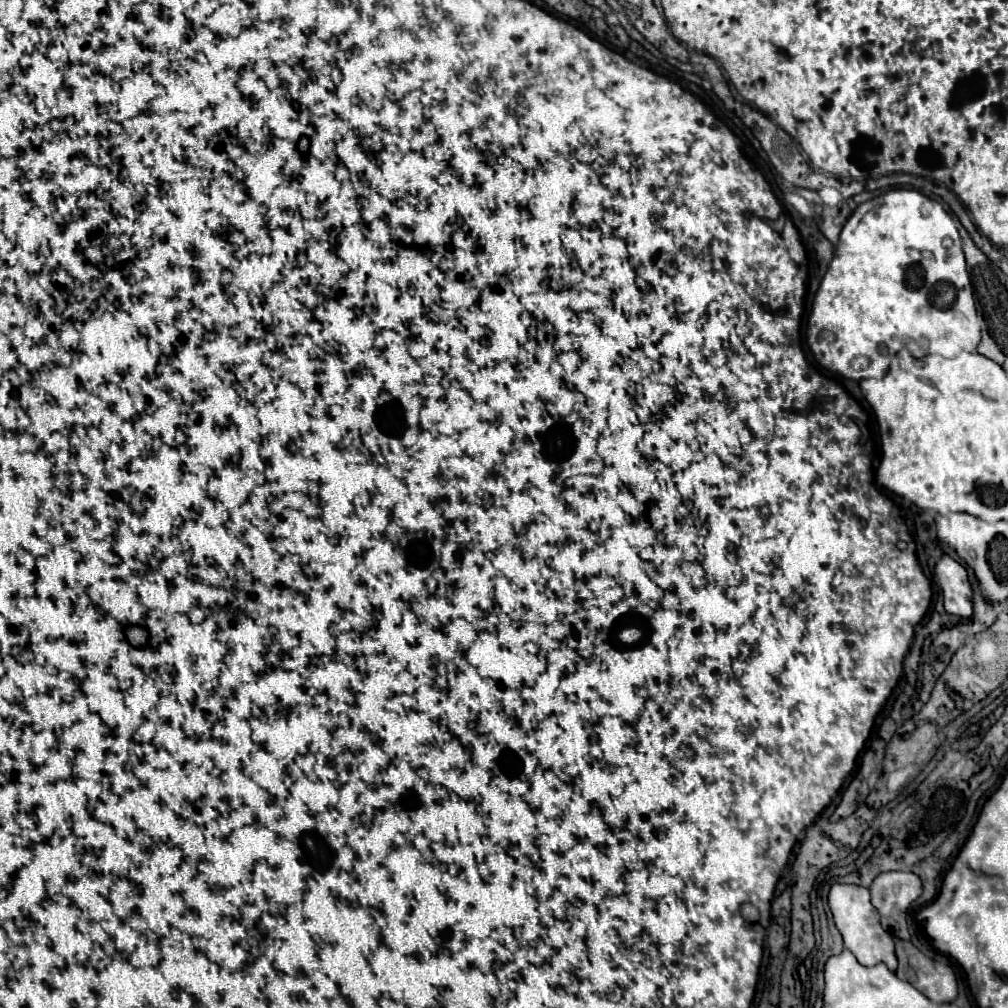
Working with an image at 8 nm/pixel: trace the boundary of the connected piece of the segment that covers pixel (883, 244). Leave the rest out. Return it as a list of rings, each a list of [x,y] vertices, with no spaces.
[[[889,189],[887,193],[873,197],[865,203],[861,203],[853,215],[847,219],[847,223],[843,225],[839,243],[835,247],[835,257],[829,263],[829,269],[819,285],[819,291],[813,299],[813,309],[807,321],[807,343],[817,359],[819,365],[823,365],[825,369],[833,369],[833,373],[839,373],[847,379],[881,379],[887,373],[887,367],[891,363],[891,357],[901,351],[903,347],[907,347],[917,359],[929,355],[929,353],[939,353],[943,357],[955,357],[961,351],[975,351],[977,343],[981,339],[981,331],[979,331],[979,323],[977,323],[977,311],[973,307],[973,287],[971,287],[971,279],[969,279],[969,271],[967,271],[967,263],[963,257],[963,249],[961,249],[961,237],[959,231],[951,219],[951,215],[943,209],[943,205],[915,189]]]

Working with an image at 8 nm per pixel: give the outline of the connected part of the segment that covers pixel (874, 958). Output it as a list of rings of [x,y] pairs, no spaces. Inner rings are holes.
[[[833,885],[829,891],[829,909],[835,917],[835,925],[843,935],[845,947],[857,957],[861,965],[885,963],[891,971],[897,967],[897,957],[893,951],[893,937],[881,927],[877,909],[869,901],[869,889],[859,885]]]

